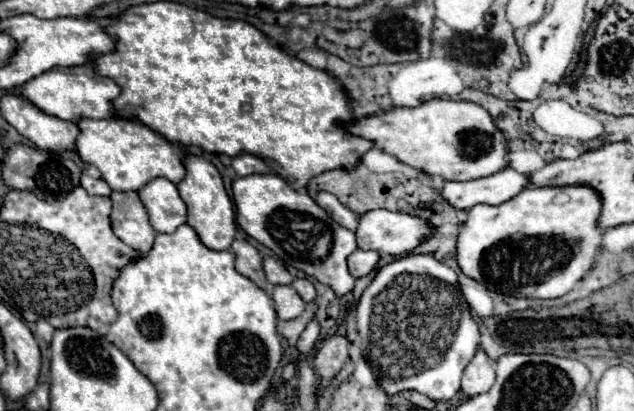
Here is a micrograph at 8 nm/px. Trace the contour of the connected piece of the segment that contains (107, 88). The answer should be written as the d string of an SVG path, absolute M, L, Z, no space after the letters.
M70 66L70 68L52 68L26 84L20 86L22 96L40 108L44 114L56 116L60 120L78 122L80 118L110 118L114 116L112 100L120 94L116 82L94 74L90 66Z

